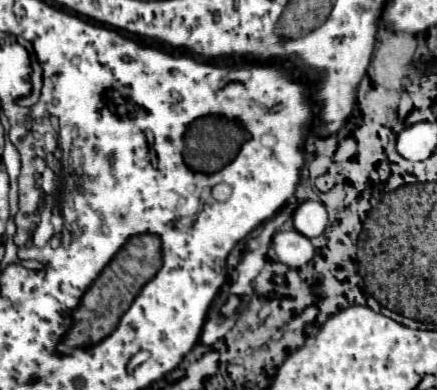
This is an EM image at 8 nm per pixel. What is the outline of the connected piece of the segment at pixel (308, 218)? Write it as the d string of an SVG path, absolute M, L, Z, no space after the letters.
M303 201L293 213L293 225L301 235L309 239L323 235L329 225L325 205L321 201Z

